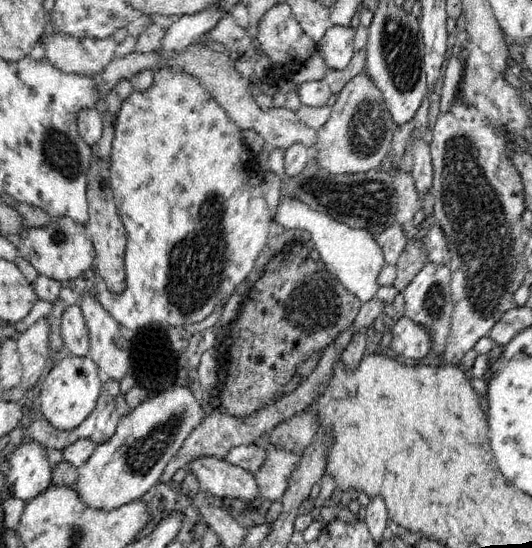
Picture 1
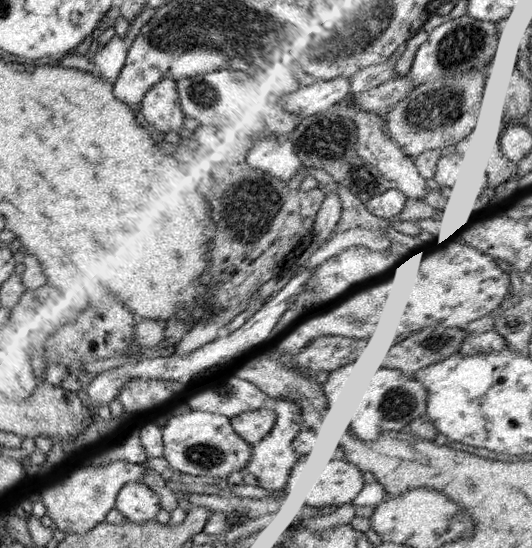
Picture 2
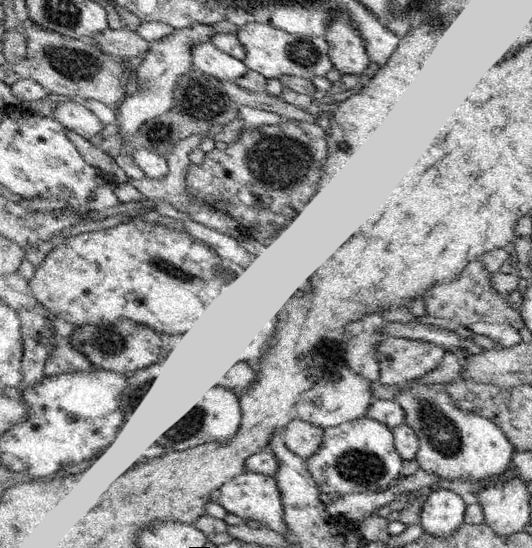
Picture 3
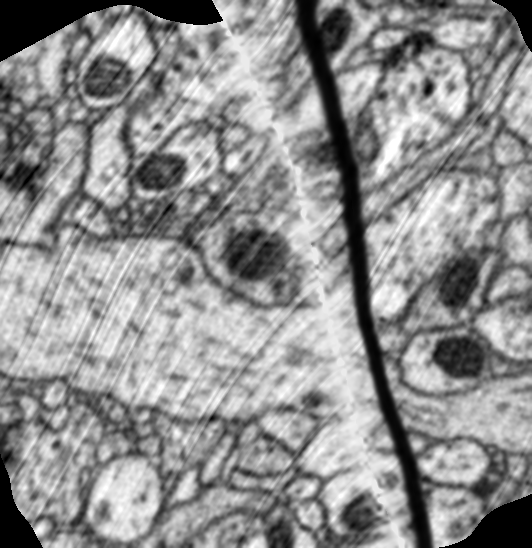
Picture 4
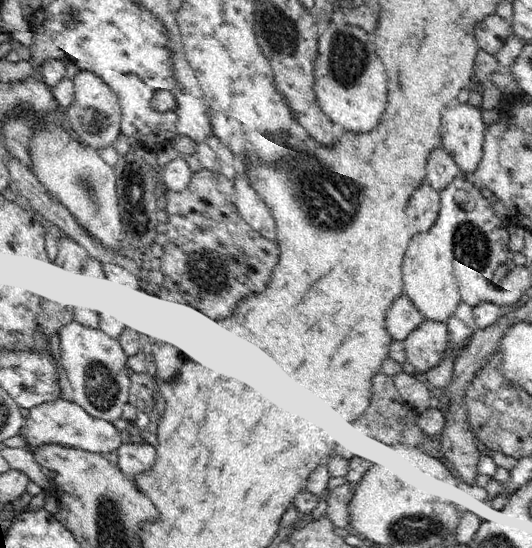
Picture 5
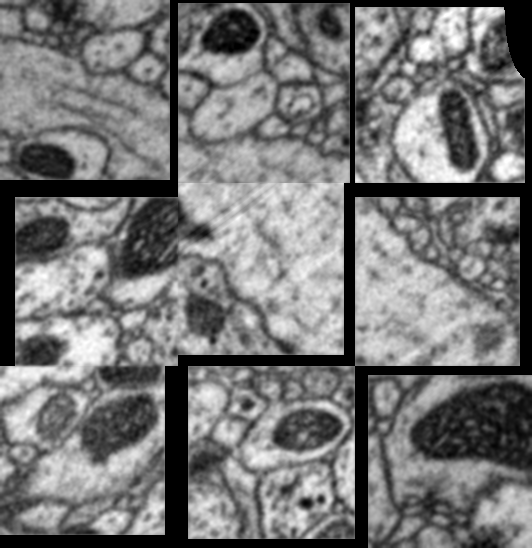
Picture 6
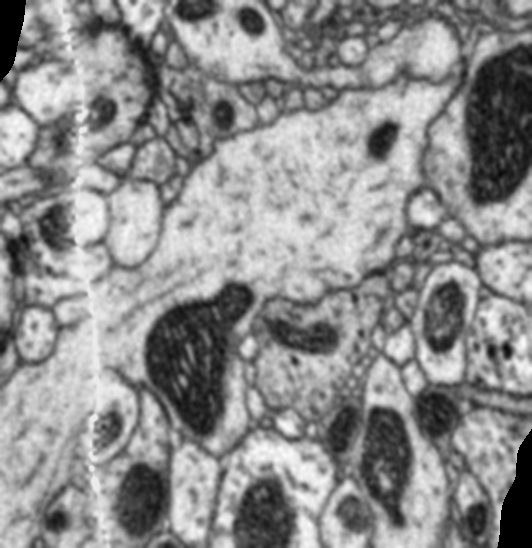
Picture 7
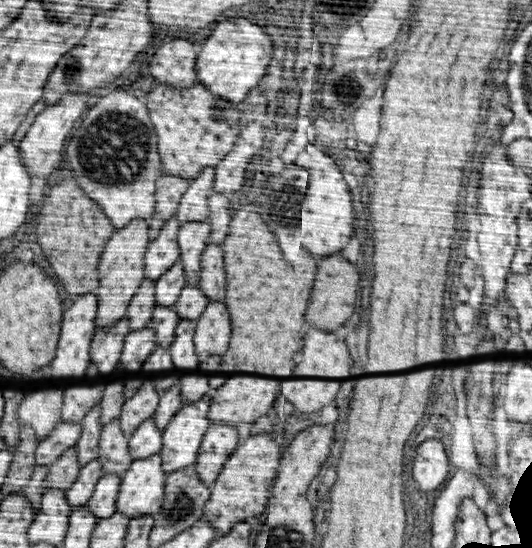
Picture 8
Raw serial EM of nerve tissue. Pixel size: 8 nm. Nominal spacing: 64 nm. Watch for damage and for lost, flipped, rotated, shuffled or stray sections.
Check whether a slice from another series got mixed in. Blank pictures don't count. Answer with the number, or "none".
8

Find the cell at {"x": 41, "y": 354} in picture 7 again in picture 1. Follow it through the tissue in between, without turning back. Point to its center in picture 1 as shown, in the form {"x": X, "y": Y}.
{"x": 9, "y": 296}

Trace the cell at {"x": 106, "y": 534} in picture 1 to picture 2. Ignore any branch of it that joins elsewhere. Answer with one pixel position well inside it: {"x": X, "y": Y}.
{"x": 74, "y": 500}

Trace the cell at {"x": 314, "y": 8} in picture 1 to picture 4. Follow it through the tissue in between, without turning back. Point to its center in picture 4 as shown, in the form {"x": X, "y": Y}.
{"x": 459, "y": 34}

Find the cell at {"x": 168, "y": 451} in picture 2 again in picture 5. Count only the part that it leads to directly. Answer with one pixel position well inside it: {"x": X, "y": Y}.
{"x": 467, "y": 241}

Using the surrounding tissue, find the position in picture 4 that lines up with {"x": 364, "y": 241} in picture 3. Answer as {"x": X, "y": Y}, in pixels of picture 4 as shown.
{"x": 233, "y": 329}

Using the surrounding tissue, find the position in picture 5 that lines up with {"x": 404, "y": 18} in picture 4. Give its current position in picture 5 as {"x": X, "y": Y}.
{"x": 45, "y": 54}

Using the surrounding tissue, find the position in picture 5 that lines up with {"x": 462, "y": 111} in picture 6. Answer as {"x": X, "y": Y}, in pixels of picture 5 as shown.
{"x": 441, "y": 527}

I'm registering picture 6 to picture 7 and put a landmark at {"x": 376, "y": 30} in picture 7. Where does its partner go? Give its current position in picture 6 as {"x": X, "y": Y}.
{"x": 494, "y": 278}

